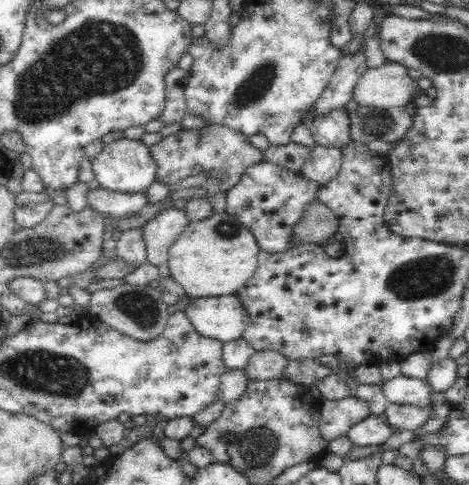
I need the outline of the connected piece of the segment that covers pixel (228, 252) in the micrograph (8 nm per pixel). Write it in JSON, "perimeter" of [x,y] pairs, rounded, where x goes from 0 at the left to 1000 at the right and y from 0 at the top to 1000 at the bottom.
{"perimeter":[[[454,439],[450,447],[429,456],[405,458],[392,476],[365,501],[358,518],[358,551],[362,571],[388,588],[397,616],[426,612],[467,612],[469,608],[501,606],[527,575],[539,567],[550,542],[550,526],[557,513],[548,507],[544,489],[499,443]]]}

